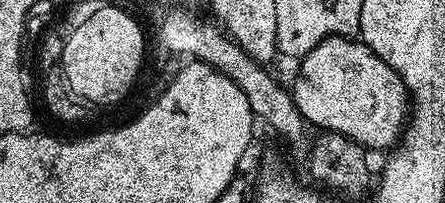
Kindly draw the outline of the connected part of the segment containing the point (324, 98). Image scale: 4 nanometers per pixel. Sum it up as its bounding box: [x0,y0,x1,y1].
[292,36,404,151]

